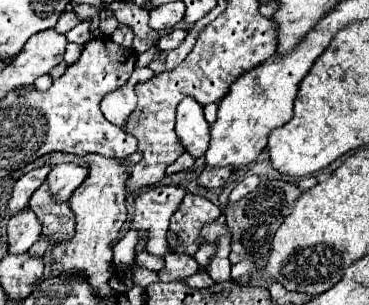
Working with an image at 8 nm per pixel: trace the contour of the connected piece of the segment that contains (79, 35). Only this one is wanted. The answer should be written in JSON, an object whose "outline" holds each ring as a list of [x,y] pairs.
{"outline":[[[86,20],[78,24],[75,28],[70,30],[66,37],[69,42],[84,45],[90,39],[90,24],[91,21]]]}

